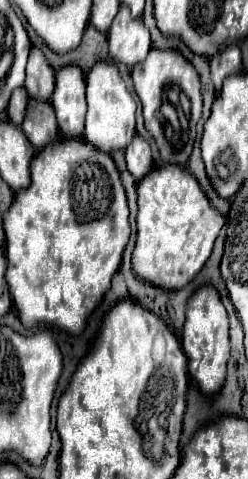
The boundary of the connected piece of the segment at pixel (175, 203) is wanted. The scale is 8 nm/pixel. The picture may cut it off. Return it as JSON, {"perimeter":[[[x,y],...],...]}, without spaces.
{"perimeter":[[[162,165],[138,181],[136,223],[138,239],[132,253],[134,275],[154,287],[178,291],[190,283],[208,261],[224,219],[184,167]]]}

